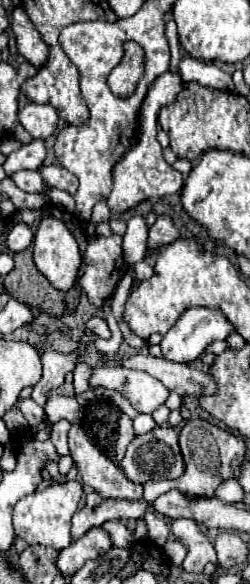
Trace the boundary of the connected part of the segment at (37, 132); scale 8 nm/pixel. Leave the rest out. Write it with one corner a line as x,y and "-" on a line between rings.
29,103
19,111
19,123
33,139
47,139
57,129
59,115
49,105

